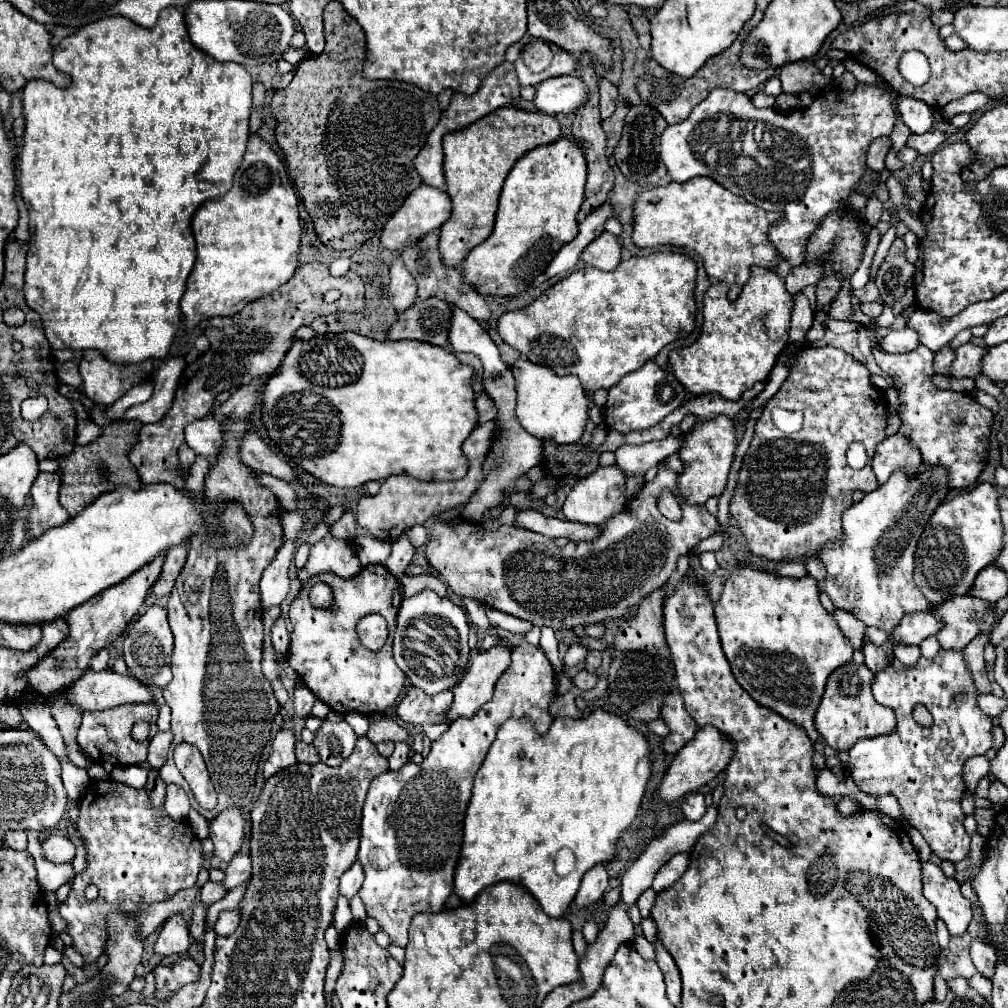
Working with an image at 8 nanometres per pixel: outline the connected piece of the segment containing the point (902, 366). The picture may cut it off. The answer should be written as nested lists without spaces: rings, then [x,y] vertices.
[[[874,332],[870,336],[874,340],[872,354],[878,366],[884,370],[884,374],[894,378],[898,396],[902,400],[900,406],[902,428],[898,432],[908,436],[920,448],[924,464],[928,466],[942,464],[948,468],[952,488],[972,486],[988,460],[986,452],[988,452],[990,424],[994,414],[988,408],[980,406],[972,398],[972,394],[938,390],[930,382],[930,376],[934,374],[932,370],[934,354],[926,346],[918,346],[908,354],[892,354],[892,352],[882,352],[882,348],[878,348],[878,340]]]

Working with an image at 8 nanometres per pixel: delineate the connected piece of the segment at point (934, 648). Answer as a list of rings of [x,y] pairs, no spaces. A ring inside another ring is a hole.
[[[930,636],[930,638],[922,640],[920,650],[922,650],[922,656],[924,658],[934,658],[940,652],[940,644],[938,644],[938,640],[934,636]]]

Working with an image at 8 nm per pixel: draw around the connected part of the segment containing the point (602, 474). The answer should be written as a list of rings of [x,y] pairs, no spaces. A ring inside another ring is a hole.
[[[598,466],[592,474],[586,478],[578,480],[578,484],[570,490],[570,494],[564,500],[562,512],[568,520],[582,522],[582,524],[592,524],[592,526],[602,526],[608,518],[614,514],[620,514],[626,508],[626,494],[624,494],[624,474],[618,472],[616,466]]]

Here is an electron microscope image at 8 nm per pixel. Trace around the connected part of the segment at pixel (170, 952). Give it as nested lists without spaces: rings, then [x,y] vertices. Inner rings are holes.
[[[180,914],[170,916],[160,930],[160,940],[156,940],[154,944],[154,952],[164,958],[176,956],[176,954],[184,956],[188,946],[190,946],[188,922]]]

